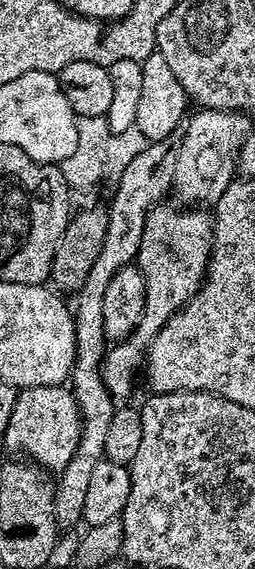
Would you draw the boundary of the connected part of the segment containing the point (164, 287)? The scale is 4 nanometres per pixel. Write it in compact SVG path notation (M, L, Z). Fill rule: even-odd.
M152 208L145 219L140 249L134 264L144 279L144 313L135 332L123 342L116 342L104 355L101 378L106 390L117 401L124 402L136 384L148 344L155 338L166 321L195 296L208 274L208 260L212 256L212 222L204 210Z

